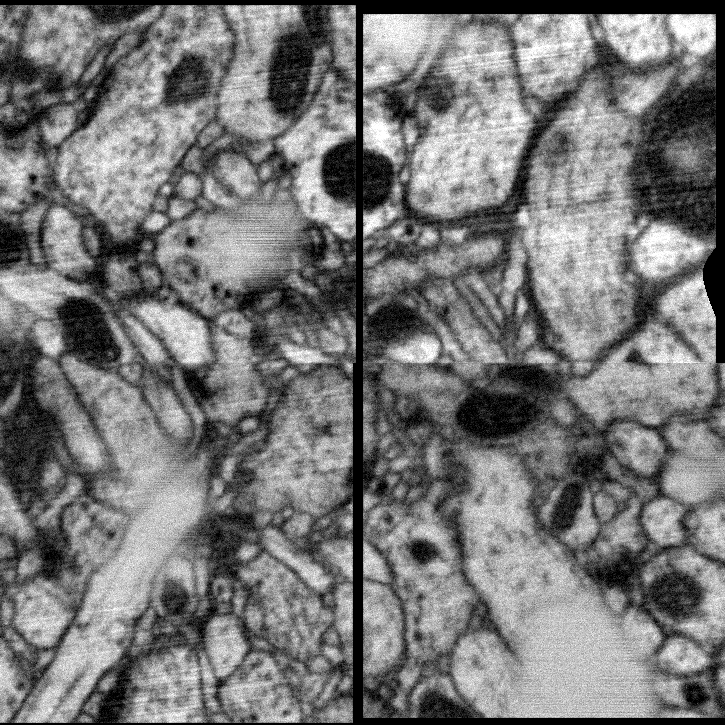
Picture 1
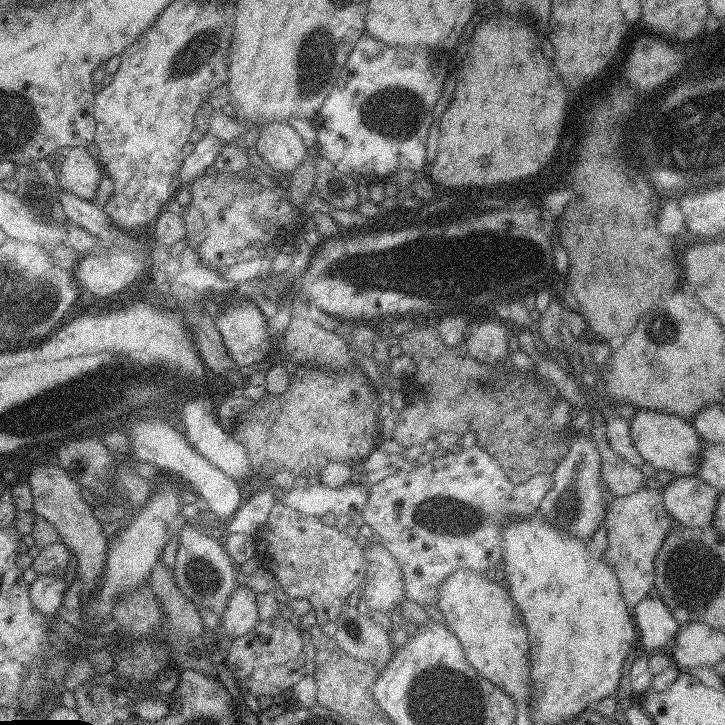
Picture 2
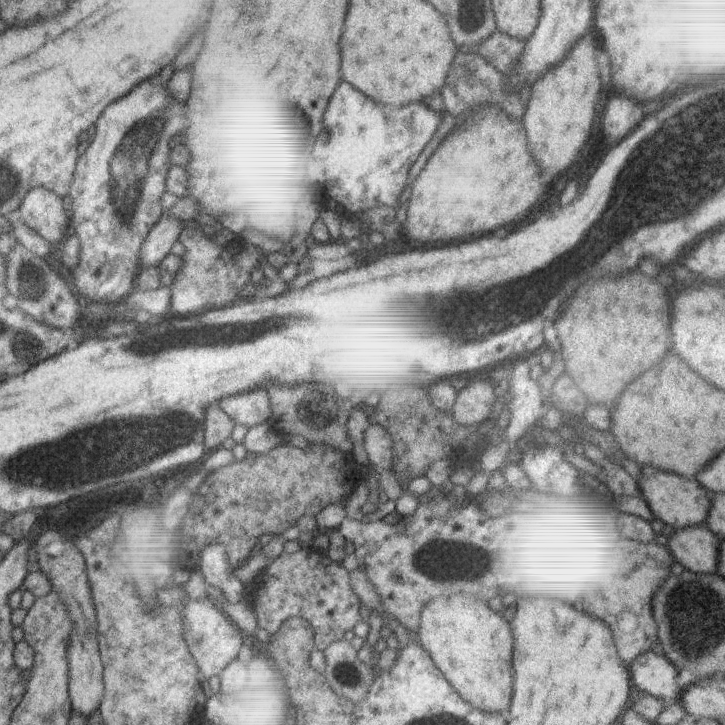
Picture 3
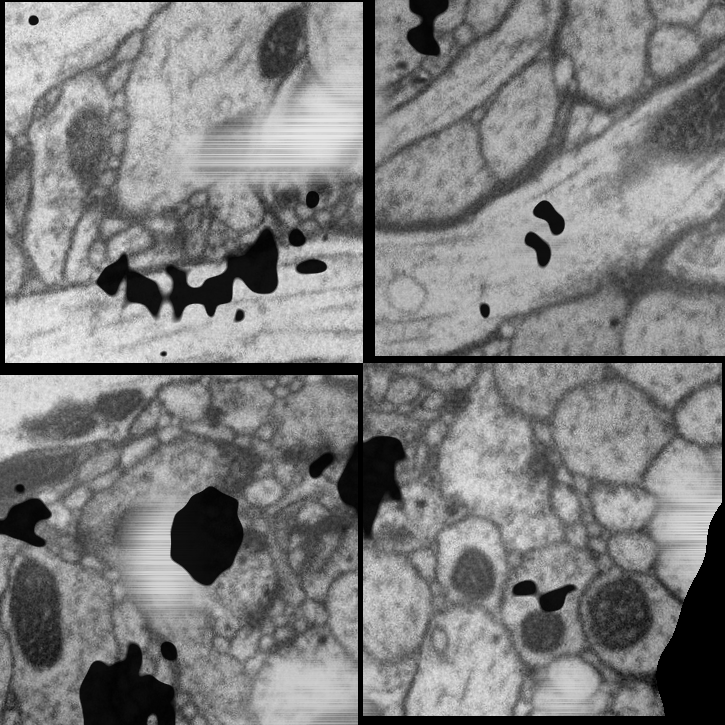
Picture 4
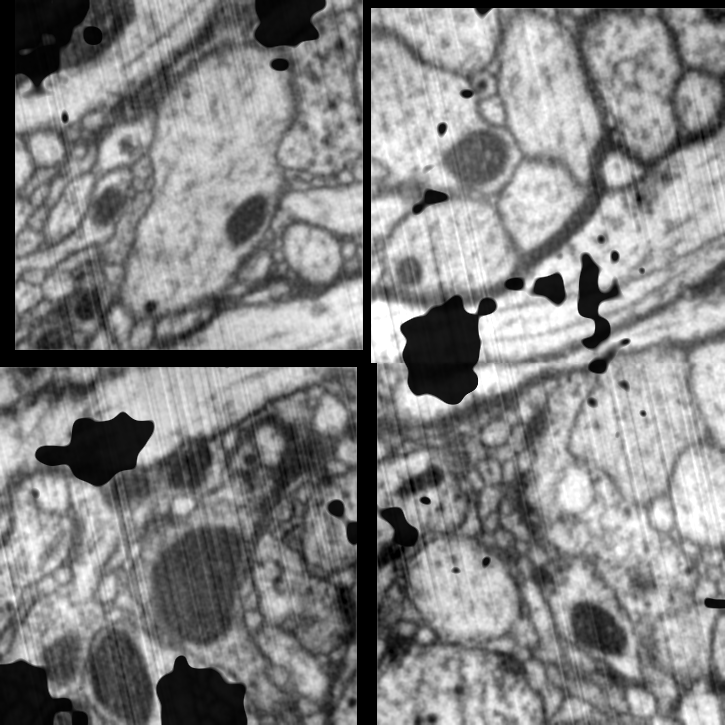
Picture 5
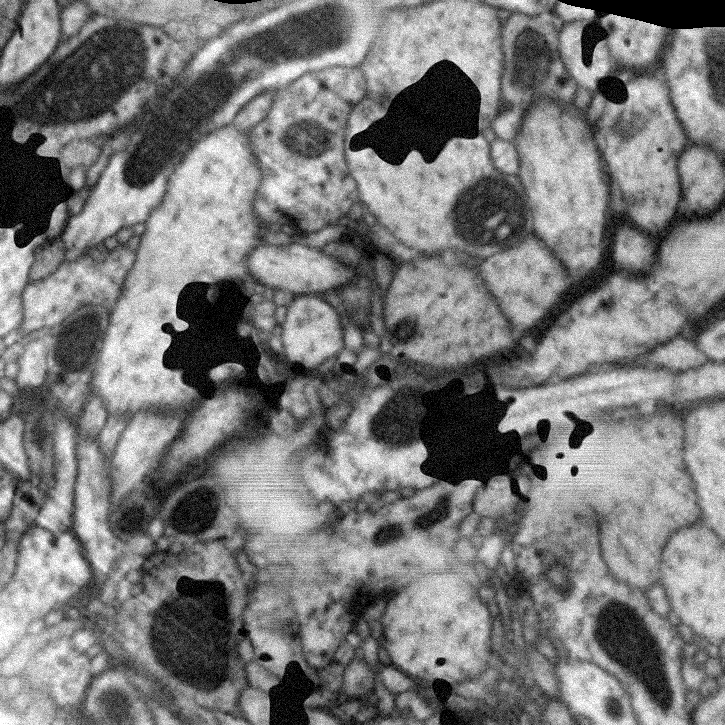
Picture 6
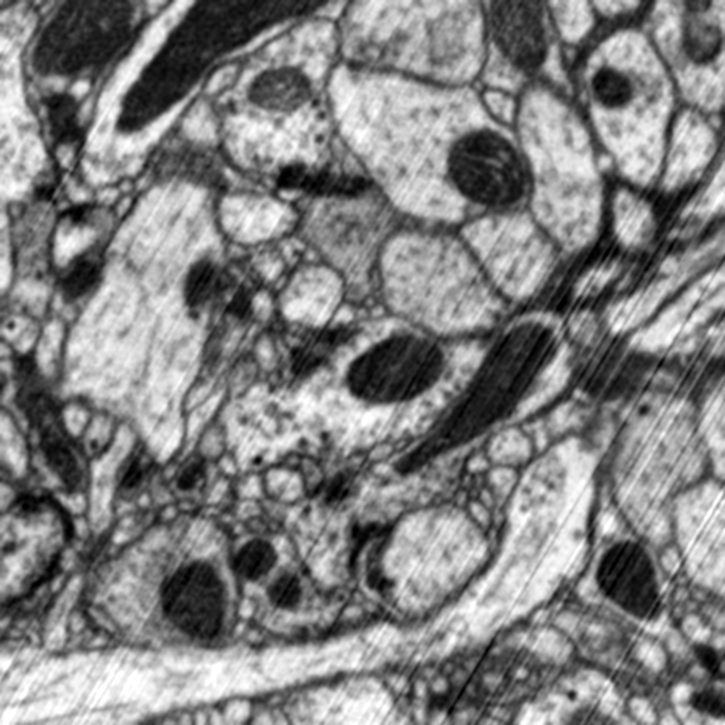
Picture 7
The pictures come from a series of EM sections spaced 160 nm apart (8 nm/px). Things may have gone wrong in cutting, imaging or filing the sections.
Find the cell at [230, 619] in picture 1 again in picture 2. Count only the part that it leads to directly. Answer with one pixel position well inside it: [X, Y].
[241, 616]

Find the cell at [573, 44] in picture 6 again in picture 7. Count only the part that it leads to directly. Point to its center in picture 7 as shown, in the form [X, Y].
[574, 18]

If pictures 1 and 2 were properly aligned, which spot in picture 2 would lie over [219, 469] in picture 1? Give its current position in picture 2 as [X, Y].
[242, 423]

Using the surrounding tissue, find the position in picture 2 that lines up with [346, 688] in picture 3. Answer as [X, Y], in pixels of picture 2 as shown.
[353, 643]

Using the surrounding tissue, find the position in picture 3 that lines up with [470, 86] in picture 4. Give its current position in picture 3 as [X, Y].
[501, 107]

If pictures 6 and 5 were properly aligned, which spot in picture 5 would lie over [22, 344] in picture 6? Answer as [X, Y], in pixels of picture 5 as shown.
[30, 294]

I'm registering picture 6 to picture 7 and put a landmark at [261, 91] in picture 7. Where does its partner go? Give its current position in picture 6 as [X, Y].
[274, 137]

